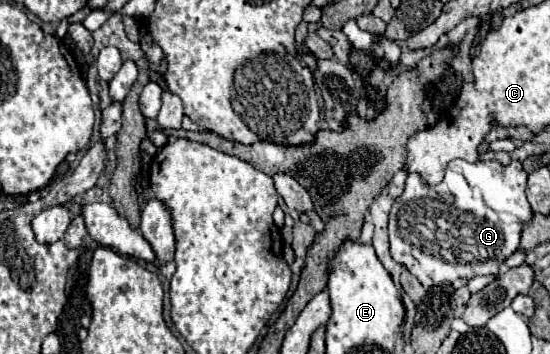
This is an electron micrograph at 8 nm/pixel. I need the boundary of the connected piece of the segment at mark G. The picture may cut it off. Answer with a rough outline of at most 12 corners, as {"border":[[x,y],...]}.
{"border":[[519,161],[409,175],[391,257],[425,287],[499,275],[533,219]]}

